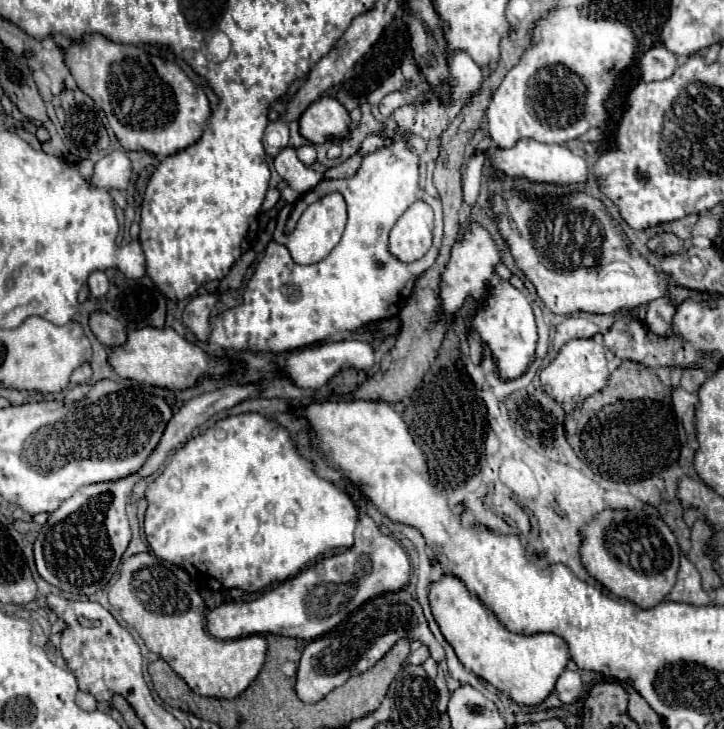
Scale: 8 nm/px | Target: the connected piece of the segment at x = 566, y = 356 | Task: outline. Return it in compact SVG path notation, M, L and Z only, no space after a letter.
M574 339L560 349L556 359L552 359L546 369L542 369L540 385L560 405L574 407L584 403L590 395L604 389L608 383L608 377L610 377L610 371L606 367L604 347L592 339Z

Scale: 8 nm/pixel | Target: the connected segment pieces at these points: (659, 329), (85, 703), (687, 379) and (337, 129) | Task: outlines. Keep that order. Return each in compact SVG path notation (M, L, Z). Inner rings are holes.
M660 297L660 299L652 301L648 305L648 315L646 315L648 327L658 335L670 335L674 311L676 311L676 307L674 307L674 303L670 303L668 297Z
M78 691L76 693L76 705L80 709L84 709L84 711L96 711L96 699L86 691Z
M684 369L684 375L682 375L682 381L680 381L680 387L688 393L698 393L700 385L708 379L708 375L702 371L702 369Z
M320 97L300 117L300 133L312 143L338 141L350 133L348 111L332 97Z

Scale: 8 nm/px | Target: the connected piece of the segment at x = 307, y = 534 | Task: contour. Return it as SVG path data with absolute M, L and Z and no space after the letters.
M244 413L244 415L224 417L216 423L216 429L208 429L206 433L190 439L184 447L180 447L170 457L170 463L166 465L162 475L154 483L148 485L146 501L148 501L148 511L146 511L146 519L144 519L144 531L146 531L146 537L148 537L148 543L150 543L152 551L160 559L166 559L166 561L170 561L178 567L184 567L190 573L192 579L198 579L200 585L210 587L214 591L242 589L246 593L256 593L256 591L262 591L264 587L268 587L270 583L274 583L274 581L286 581L286 579L294 577L296 573L300 573L316 557L320 557L320 555L324 555L332 549L338 549L338 547L348 549L354 543L354 527L356 527L356 521L358 521L358 509L352 503L352 499L344 491L334 487L332 483L314 475L310 463L304 461L296 453L294 441L290 439L288 431L284 427L276 425L274 421L258 415L258 413Z

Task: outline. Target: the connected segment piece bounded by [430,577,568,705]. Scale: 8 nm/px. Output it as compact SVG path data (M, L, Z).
M442 577L430 587L430 607L442 635L454 647L466 669L494 685L518 705L538 705L554 691L556 679L566 669L568 645L554 633L516 635L508 631L482 601L456 577Z

